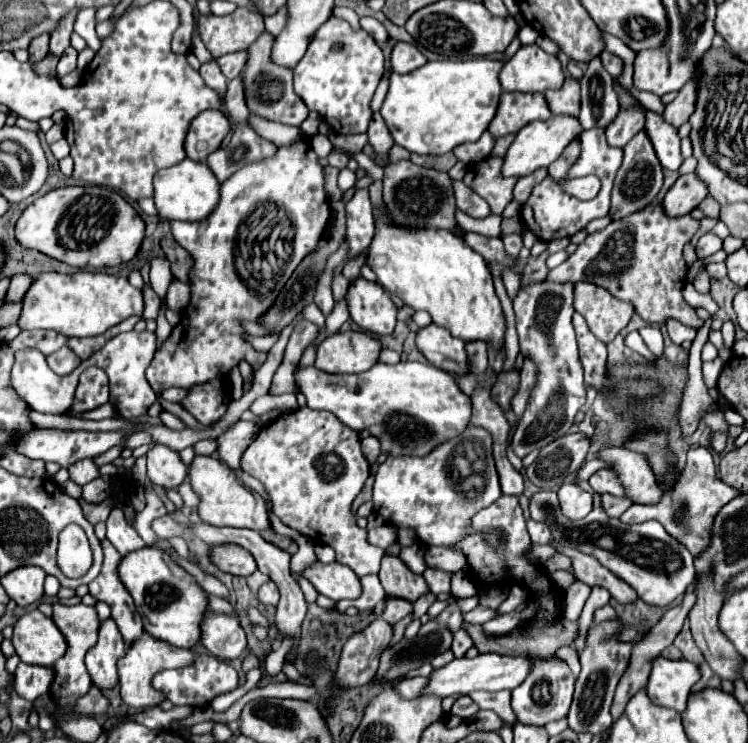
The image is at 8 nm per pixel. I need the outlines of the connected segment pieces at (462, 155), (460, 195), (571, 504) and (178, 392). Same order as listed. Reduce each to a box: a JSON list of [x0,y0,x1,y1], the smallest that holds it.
[[454,131,494,165],[454,181,490,217],[558,483,592,519],[161,388,189,403]]

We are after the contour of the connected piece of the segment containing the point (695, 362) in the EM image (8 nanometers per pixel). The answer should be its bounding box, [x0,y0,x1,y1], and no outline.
[680,316,718,435]

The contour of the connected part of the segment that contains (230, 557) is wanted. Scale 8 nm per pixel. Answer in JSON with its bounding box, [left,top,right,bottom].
[212,545,256,577]

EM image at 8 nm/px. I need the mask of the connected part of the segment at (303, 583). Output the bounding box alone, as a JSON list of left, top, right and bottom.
[298,577,318,603]

